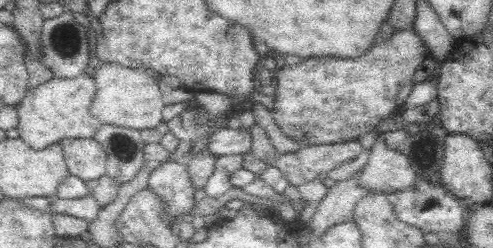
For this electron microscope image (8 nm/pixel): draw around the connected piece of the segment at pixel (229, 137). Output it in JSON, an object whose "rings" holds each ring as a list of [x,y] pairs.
{"rings":[[[217,128],[208,137],[207,150],[216,156],[226,154],[245,154],[252,147],[252,136],[248,128]]]}

